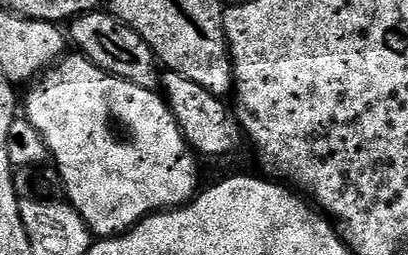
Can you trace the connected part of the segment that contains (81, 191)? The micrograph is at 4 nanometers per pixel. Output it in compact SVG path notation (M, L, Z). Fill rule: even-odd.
M77 52L59 58L33 86L34 90L26 94L24 117L40 132L49 157L58 165L58 178L66 189L65 201L82 217L91 235L117 238L149 214L184 206L199 193L199 159L186 143L161 93L113 78Z

